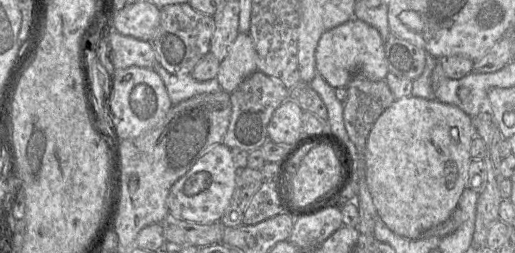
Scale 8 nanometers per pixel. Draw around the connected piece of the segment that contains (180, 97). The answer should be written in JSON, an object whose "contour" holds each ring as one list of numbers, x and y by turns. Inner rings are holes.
{"contour":[[156,64,153,70,161,77,172,105,199,94,215,93,222,90,216,78,200,82,195,80,190,74,170,74,160,64]]}

